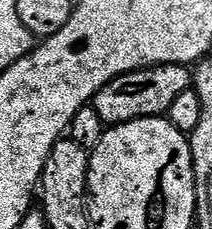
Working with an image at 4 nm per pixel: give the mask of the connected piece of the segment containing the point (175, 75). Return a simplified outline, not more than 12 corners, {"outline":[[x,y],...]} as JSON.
{"outline":[[149,65],[94,98],[111,127],[163,117],[193,88],[186,65]]}

